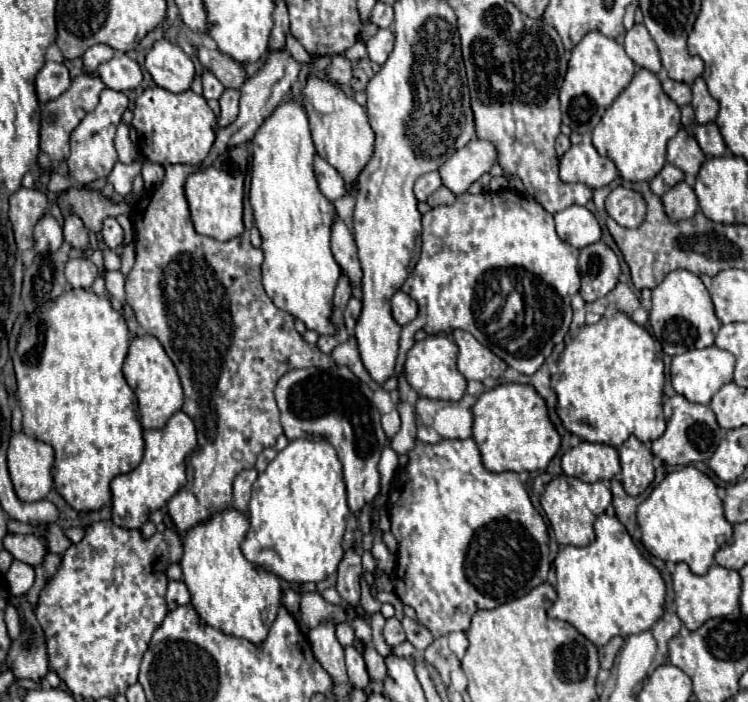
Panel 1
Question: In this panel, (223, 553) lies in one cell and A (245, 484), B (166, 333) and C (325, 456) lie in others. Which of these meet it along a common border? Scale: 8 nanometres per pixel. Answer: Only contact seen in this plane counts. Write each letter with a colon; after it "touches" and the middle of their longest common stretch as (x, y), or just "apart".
A: touches (238, 509)
B: touches (207, 519)
C: touches (250, 560)

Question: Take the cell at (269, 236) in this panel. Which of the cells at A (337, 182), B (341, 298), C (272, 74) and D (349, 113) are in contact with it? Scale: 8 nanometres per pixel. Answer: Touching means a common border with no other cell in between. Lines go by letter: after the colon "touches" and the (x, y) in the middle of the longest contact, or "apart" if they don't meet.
A: touches (317, 181)
B: touches (333, 301)
C: touches (266, 118)
D: touches (309, 127)

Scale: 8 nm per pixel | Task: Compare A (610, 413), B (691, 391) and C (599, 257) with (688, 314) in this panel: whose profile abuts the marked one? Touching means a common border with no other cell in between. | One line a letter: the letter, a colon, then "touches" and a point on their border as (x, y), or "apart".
A: touches (654, 338)
B: touches (693, 349)
C: apart

